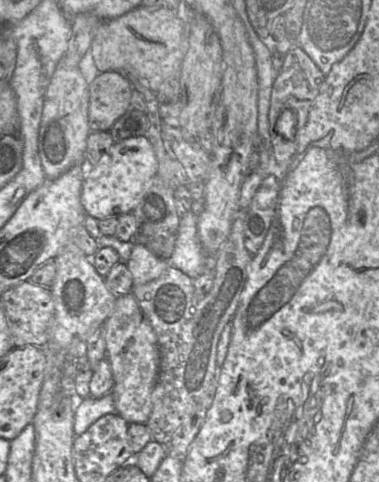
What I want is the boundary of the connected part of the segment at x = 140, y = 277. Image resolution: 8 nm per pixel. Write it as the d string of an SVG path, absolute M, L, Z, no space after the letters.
M135 243L126 265L132 274L134 285L142 285L158 278L169 263Z

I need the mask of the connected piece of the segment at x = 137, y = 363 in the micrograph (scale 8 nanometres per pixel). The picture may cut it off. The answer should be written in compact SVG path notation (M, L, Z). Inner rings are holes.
M132 293L117 297L103 329L106 356L114 378L111 394L116 413L128 424L146 424L152 409L152 391L159 373L159 351L154 330Z

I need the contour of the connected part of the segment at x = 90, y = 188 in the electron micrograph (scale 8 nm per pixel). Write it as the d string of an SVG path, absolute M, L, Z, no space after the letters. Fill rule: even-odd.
M145 136L130 137L115 142L101 161L94 167L87 167L81 189L81 204L87 215L96 220L118 217L132 213L138 205L147 183L158 173L158 160L154 148Z

